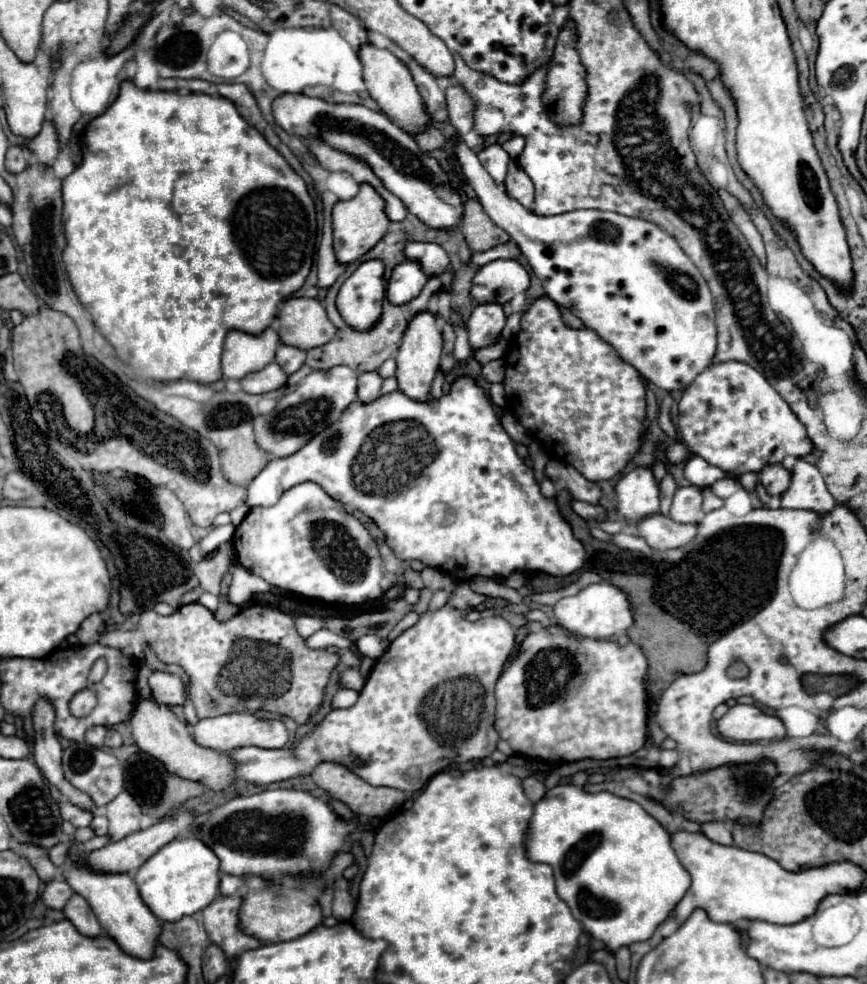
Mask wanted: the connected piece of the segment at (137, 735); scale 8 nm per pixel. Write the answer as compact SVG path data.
M136 700L130 726L132 726L132 738L138 744L138 748L164 762L168 772L188 780L202 782L210 790L222 790L230 782L234 782L234 768L230 758L224 752L198 746L190 736L188 726L184 726L166 704L158 704L154 700Z

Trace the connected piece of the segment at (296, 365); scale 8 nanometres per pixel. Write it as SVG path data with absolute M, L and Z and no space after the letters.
M280 344L276 350L276 358L274 358L288 374L294 374L296 370L300 370L300 366L306 362L306 350L300 348L290 348L288 344Z

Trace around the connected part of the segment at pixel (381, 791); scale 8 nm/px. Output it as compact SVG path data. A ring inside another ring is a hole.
M334 762L316 764L310 774L312 780L334 798L346 802L354 812L364 816L384 818L392 812L392 808L406 800L406 794L394 788L376 788L366 784L360 776L354 776L348 768Z

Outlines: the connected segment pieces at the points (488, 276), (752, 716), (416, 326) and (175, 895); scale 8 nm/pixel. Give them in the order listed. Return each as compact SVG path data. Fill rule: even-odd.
M494 260L474 276L472 298L476 302L506 304L530 288L530 274L518 260Z
M736 704L720 720L718 732L728 740L784 740L786 728L778 716L764 714L756 706Z
M418 312L406 332L404 332L404 338L402 338L402 344L400 344L400 350L398 350L398 356L396 356L396 364L398 364L398 370L396 370L396 378L398 378L398 388L412 400L418 400L418 402L424 402L428 400L428 394L430 394L430 386L432 386L432 380L434 380L434 374L440 366L440 354L442 354L442 332L436 324L436 316L432 312Z
M196 836L172 840L140 866L134 882L138 890L142 890L144 904L158 920L176 922L186 914L204 910L216 900L220 888L220 860Z

